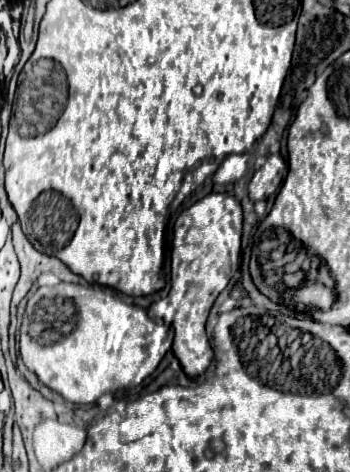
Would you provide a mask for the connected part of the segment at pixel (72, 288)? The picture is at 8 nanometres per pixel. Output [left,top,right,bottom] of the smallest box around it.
[19,283,173,405]

